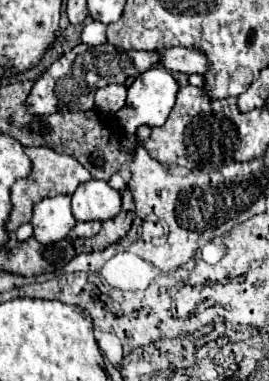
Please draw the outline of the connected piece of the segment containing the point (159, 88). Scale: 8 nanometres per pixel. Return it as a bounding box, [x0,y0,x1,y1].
[116,66,178,134]

